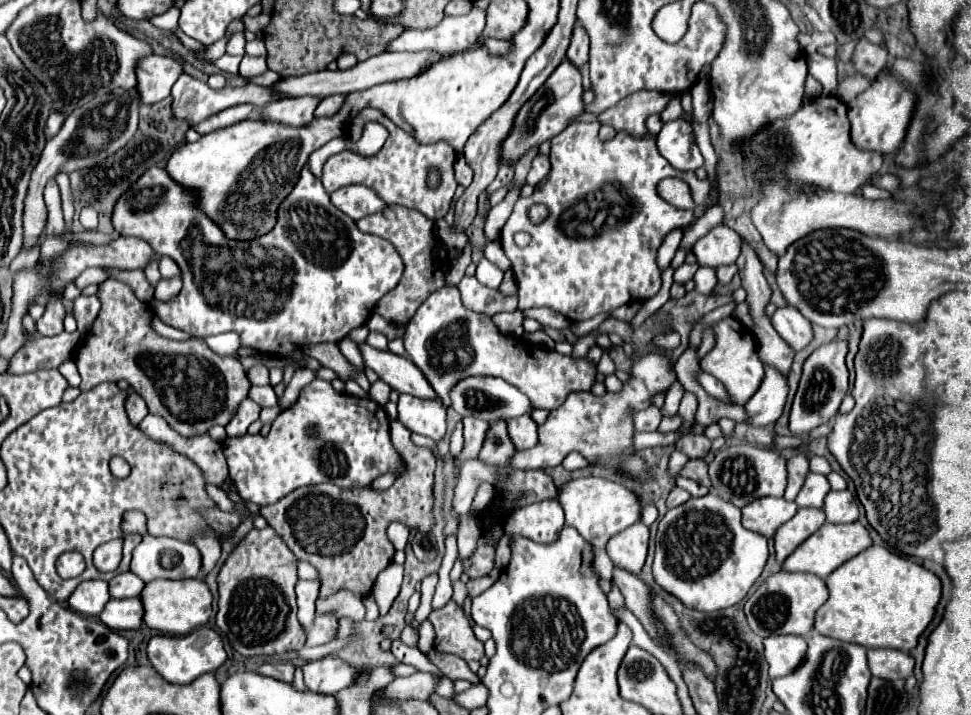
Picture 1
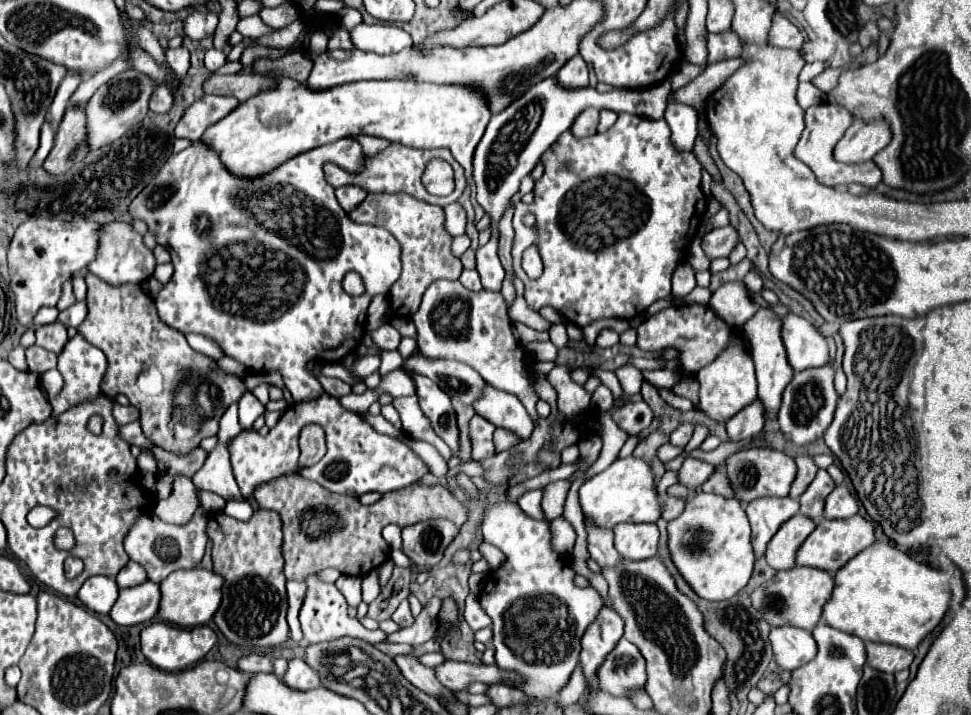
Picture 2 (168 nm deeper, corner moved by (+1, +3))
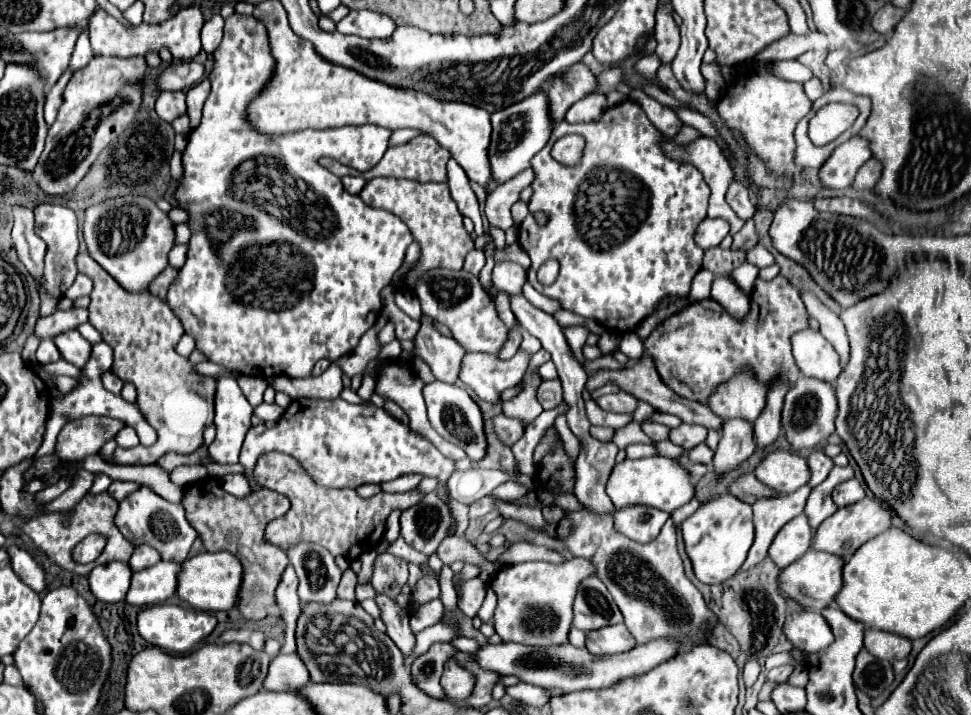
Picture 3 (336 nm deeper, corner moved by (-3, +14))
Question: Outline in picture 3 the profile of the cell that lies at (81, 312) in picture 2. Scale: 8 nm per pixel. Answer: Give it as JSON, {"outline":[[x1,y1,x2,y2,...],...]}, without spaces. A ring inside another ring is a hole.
{"outline":[[72,308,68,312,62,312,58,310,56,314,48,316,48,318,40,318,38,324,36,324,36,336,40,340,46,340,46,338,56,338,58,334,62,332,68,332,68,330,74,330,78,324,82,322,88,322,88,310,82,310,82,308]]}

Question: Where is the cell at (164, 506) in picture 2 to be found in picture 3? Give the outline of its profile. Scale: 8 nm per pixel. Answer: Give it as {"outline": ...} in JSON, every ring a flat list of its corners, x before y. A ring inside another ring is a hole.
{"outline":[[110,464,110,468,106,470,106,476,110,476,112,480,132,480,138,484,148,484,152,490,156,490,162,498,170,500,170,502,178,502,182,498,184,488,176,486,170,480,170,474,164,472,164,468,160,468,158,464,146,464,146,466,116,466]]}

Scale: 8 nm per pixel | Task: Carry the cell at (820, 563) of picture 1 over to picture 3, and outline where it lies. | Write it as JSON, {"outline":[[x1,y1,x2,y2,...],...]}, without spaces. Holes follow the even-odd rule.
{"outline":[[864,498,852,506,840,508,836,514,832,514,828,520,824,520,820,524,820,528,816,530,812,548,822,550,822,552,830,552,830,554,836,554,836,556,842,556,844,560,848,560,864,542,882,534,890,526,892,526,890,512,880,502,876,502,872,498]]}

